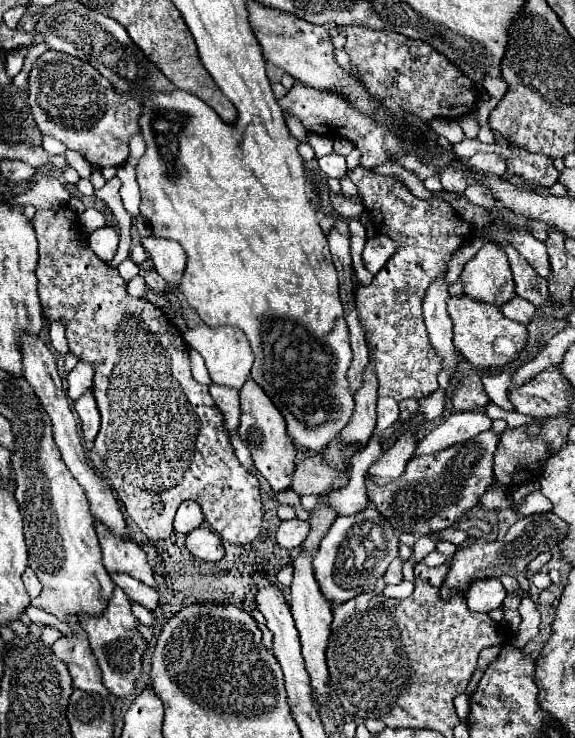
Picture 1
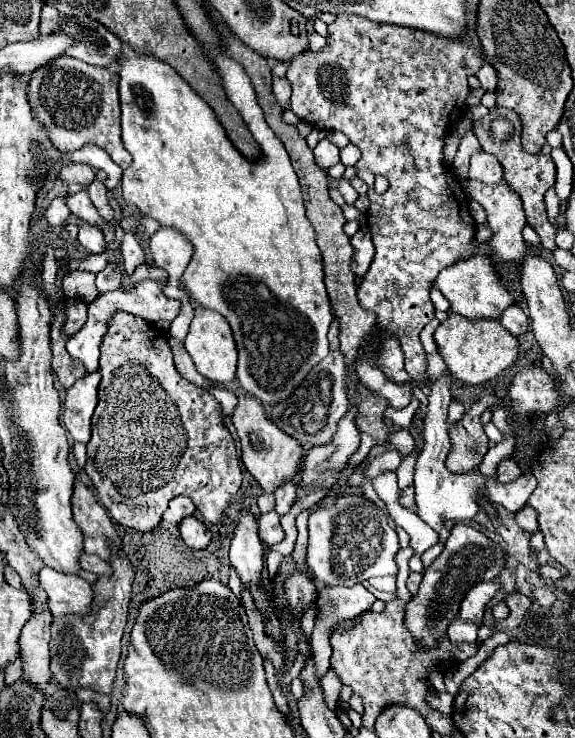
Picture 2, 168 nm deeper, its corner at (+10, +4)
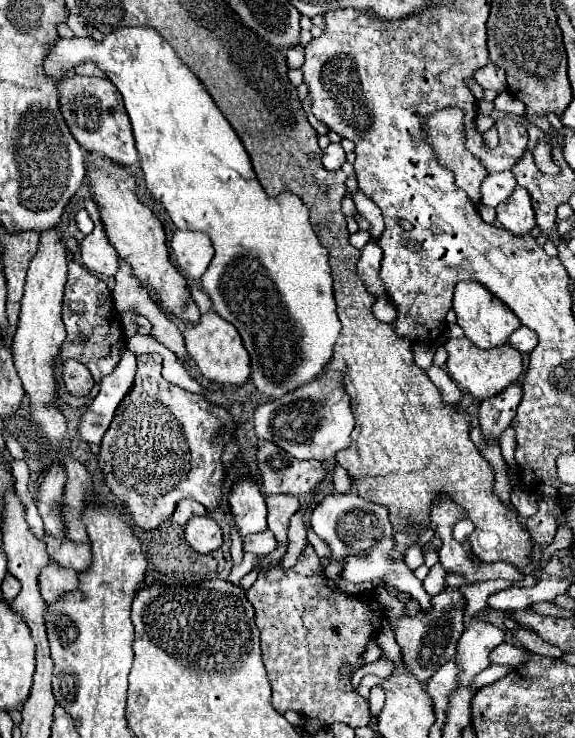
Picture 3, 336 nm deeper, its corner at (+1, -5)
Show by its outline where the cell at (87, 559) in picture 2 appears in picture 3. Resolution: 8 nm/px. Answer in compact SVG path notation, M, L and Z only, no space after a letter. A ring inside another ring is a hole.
M45 535L45 541L47 541L47 553L55 557L55 561L59 561L63 567L73 567L73 571L77 573L83 573L91 567L93 557L89 545L73 543L69 537L57 539L49 535Z

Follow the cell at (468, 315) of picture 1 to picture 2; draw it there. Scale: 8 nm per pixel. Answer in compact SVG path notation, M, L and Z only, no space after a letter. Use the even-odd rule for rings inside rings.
M450 312L448 320L442 322L434 332L434 340L450 374L464 384L484 384L496 378L502 370L512 366L518 356L518 340L508 334L508 330L504 330L498 320L472 322Z

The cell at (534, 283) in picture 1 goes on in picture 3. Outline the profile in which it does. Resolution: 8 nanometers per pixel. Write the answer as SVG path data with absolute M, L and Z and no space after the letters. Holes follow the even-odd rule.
M515 187L511 197L497 209L497 221L513 235L527 235L535 227L531 197L523 187Z

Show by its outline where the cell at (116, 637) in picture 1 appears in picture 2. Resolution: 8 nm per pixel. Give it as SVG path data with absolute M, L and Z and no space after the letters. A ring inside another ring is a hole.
M44 566L38 576L48 594L52 616L88 614L92 604L92 588L84 578L76 574L64 574L48 566Z

